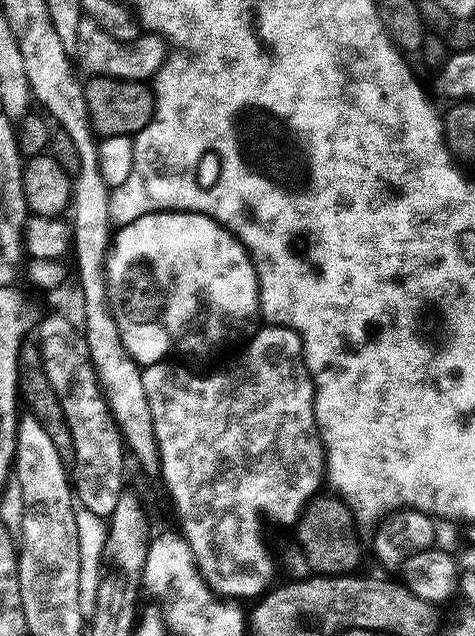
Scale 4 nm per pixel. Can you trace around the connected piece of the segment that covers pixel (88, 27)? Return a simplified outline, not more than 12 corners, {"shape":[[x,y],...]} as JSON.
{"shape":[[87,16],[74,51],[85,75],[148,82],[169,39],[141,32],[121,42]]}

